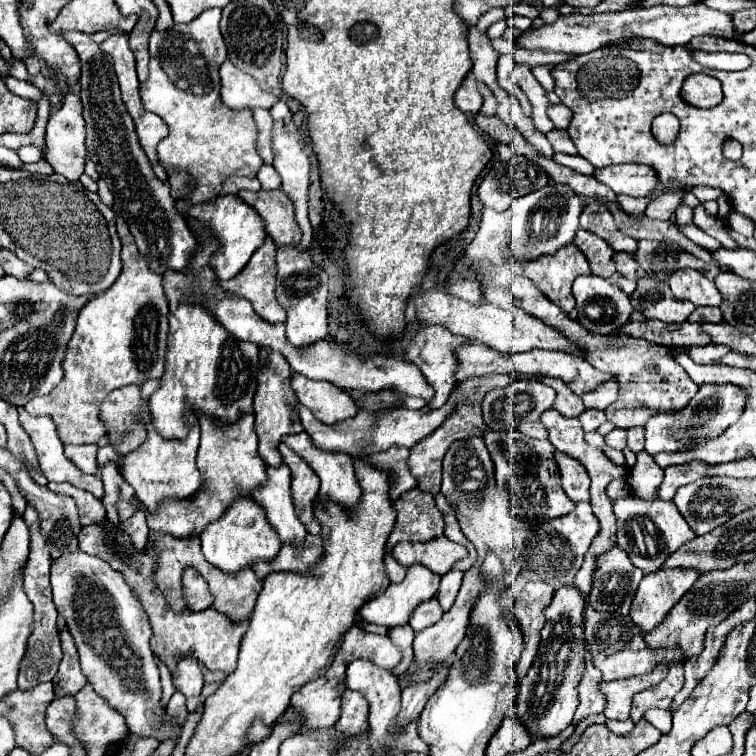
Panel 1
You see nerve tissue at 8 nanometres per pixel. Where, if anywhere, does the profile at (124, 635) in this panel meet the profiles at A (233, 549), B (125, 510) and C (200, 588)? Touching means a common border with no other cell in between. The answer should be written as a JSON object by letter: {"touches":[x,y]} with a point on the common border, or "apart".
{"A":"apart","B":"apart","C":"apart"}

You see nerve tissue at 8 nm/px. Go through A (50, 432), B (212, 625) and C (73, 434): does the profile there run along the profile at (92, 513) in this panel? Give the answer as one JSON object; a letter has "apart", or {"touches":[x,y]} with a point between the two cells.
{"A":{"touches":[76,487]},"B":{"touches":[93,523]},"C":"apart"}

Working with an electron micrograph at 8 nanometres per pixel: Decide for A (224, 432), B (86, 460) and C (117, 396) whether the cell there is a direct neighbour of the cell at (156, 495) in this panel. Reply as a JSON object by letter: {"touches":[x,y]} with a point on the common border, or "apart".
{"A":{"touches":[196,467]},"B":{"touches":[96,460]},"C":{"touches":[141,443]}}

